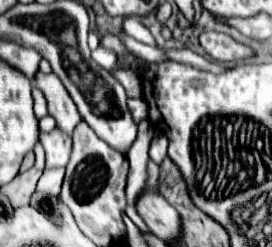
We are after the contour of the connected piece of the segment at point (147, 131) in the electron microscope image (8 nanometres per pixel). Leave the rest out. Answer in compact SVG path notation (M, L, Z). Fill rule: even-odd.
M144 119L138 125L138 137L136 141L130 145L126 157L130 161L130 173L128 173L128 187L126 187L126 197L128 197L128 209L126 215L138 225L140 231L148 231L146 223L142 221L142 217L136 213L136 197L140 195L140 191L146 185L148 179L148 147L152 141L152 127L148 123L148 119Z

